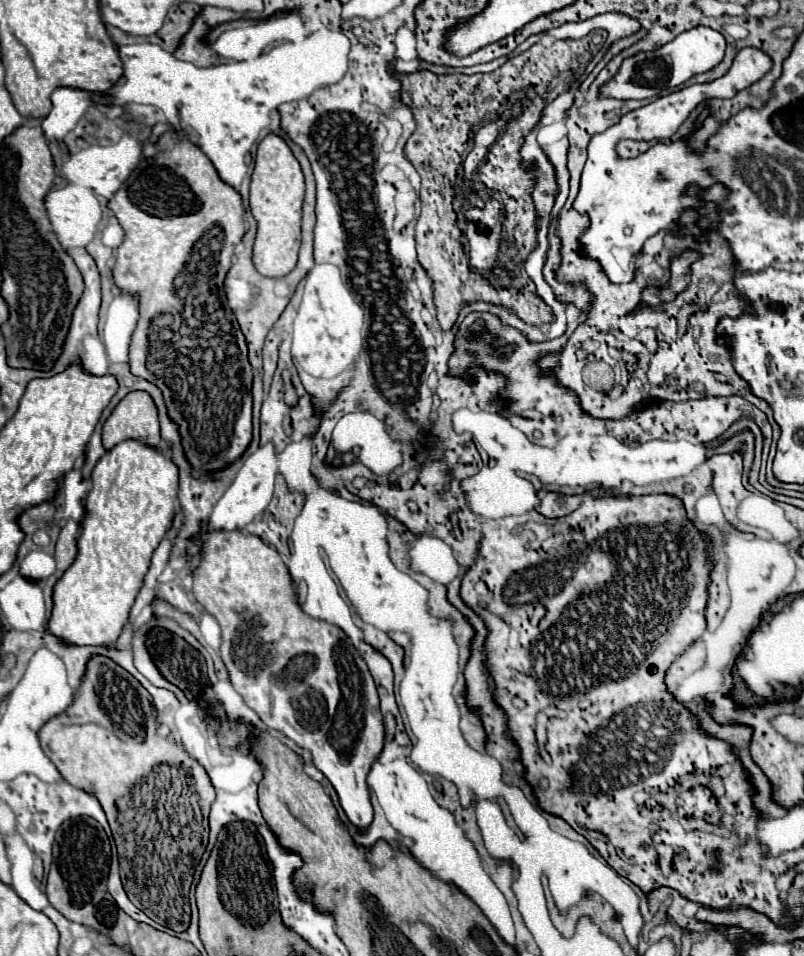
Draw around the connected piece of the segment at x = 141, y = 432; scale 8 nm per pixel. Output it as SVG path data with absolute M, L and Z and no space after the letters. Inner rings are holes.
M145 390L129 392L103 424L103 446L107 450L127 438L137 438L151 446L161 444L157 406Z

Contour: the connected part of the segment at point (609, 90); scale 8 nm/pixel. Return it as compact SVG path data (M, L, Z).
M707 26L691 28L655 52L641 52L633 58L627 58L617 76L611 78L601 88L601 96L613 96L621 100L629 98L641 100L647 96L657 96L663 92L663 88L679 86L697 74L709 72L723 60L723 54L725 54L725 36L721 32Z

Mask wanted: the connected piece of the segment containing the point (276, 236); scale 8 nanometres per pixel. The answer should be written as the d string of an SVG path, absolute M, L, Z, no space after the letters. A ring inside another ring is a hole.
M269 132L257 146L249 192L251 212L257 220L253 264L261 276L287 276L287 272L291 272L297 264L297 254L301 246L301 204L305 194L305 178L291 148L275 132Z

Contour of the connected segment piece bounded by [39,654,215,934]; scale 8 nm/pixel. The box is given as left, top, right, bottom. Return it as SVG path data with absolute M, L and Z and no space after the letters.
M97 654L87 662L87 672L73 696L71 708L67 708L63 716L55 716L55 720L43 724L39 742L69 784L95 794L101 802L117 844L121 880L131 902L157 924L181 934L191 920L187 896L195 866L207 846L207 818L209 806L215 800L215 788L205 768L191 758L181 744L159 736L157 728L157 710L143 684L111 658Z

